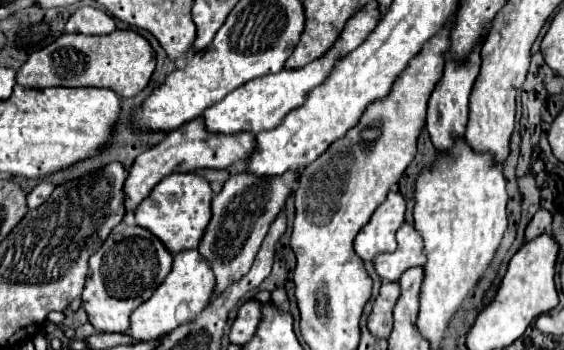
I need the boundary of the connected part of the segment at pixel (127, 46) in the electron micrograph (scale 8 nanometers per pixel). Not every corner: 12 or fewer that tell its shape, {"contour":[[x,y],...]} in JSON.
{"contour":[[132,29],[64,33],[36,51],[24,87],[140,93],[154,49]]}

